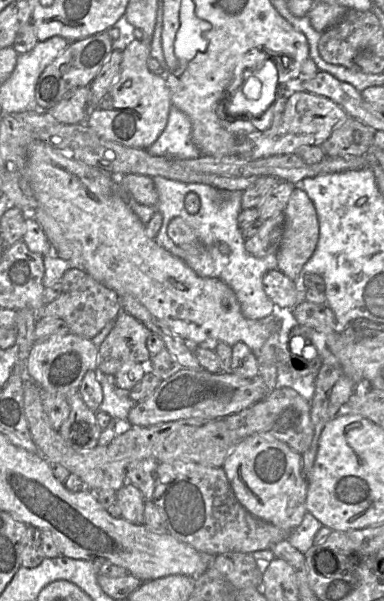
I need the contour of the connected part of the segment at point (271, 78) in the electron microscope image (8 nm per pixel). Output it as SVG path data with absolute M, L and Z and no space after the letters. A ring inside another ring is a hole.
M268 58L260 69L257 70L246 70L244 72L244 80L241 84L241 89L243 89L243 93L246 94L247 90L250 90L253 85L265 85L265 100L263 102L249 102L251 106L254 106L256 110L263 110L261 114L251 114L245 113L242 115L246 115L247 117L237 117L237 118L251 118L251 117L259 117L264 114L276 101L279 96L279 86L278 86L278 69L276 61L273 58Z

